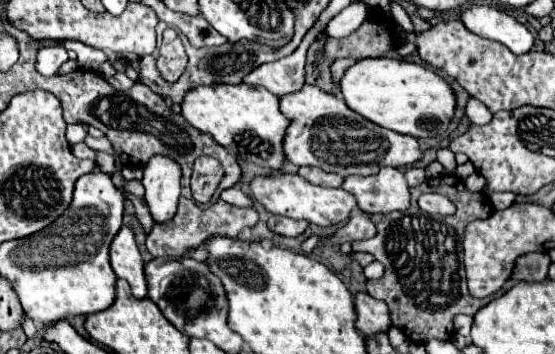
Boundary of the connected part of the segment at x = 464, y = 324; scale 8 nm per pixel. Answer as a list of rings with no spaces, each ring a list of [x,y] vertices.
[[[456,315],[454,317],[454,331],[458,335],[468,337],[470,327],[472,327],[472,317],[468,317],[468,315]]]

